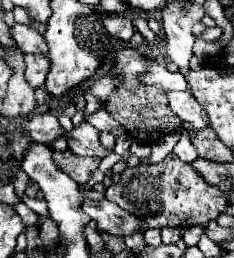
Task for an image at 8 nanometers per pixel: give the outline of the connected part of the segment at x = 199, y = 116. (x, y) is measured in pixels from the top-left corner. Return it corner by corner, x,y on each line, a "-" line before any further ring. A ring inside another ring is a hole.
167,91
167,101
175,117
181,119
181,123
189,123
195,129
207,127
207,113
201,109
195,97
191,97
189,91

